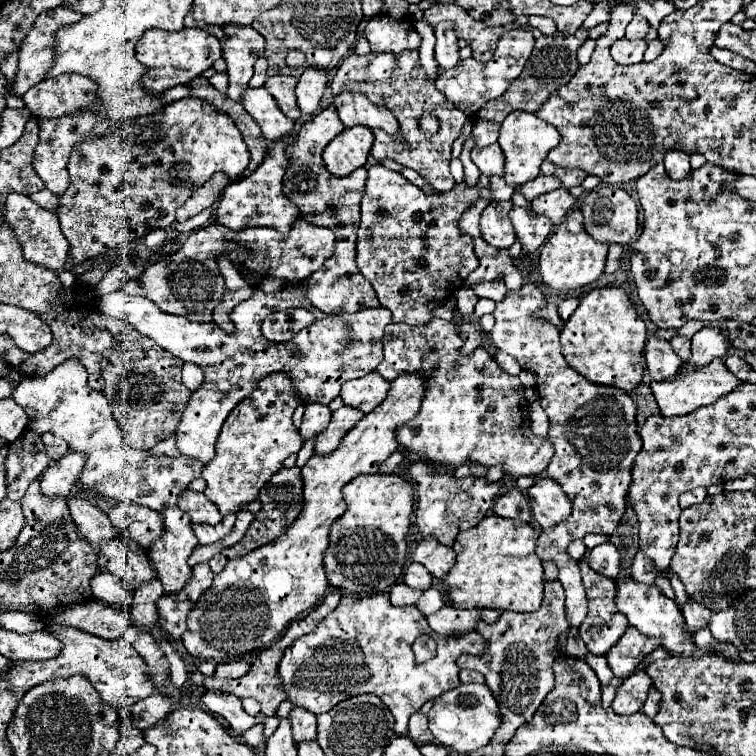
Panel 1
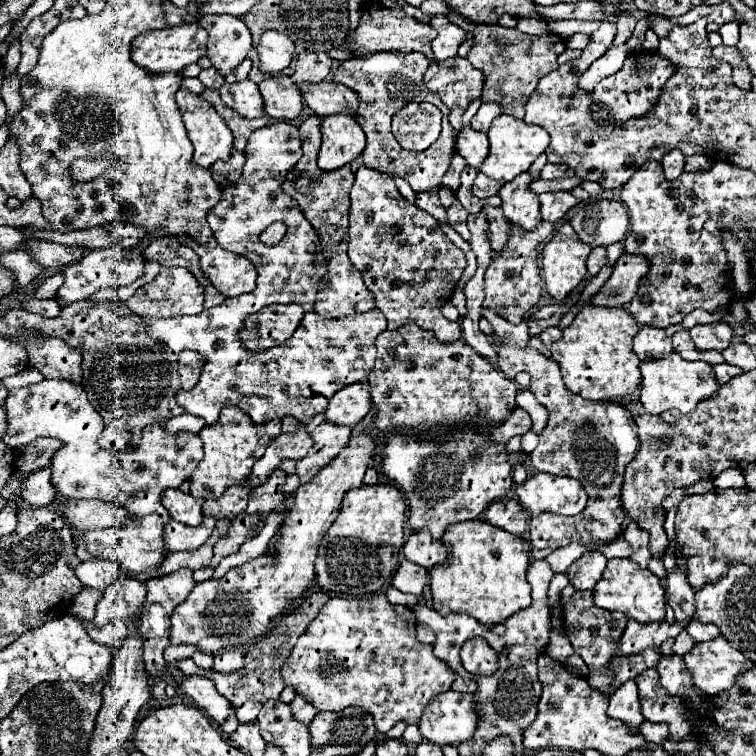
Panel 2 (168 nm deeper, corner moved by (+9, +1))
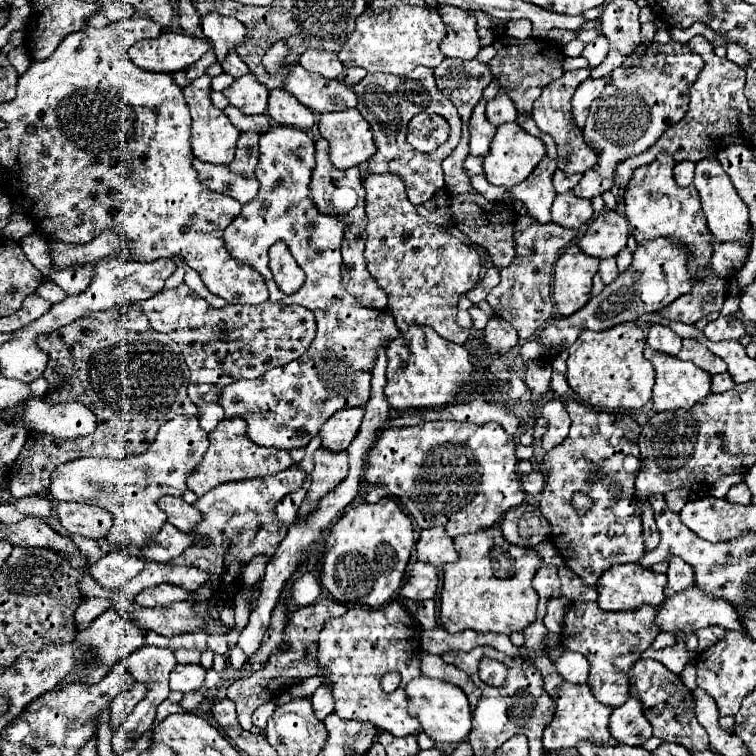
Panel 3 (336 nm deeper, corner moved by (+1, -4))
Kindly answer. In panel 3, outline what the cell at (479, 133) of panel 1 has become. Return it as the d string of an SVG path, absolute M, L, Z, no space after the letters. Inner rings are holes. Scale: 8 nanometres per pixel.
M496 94L486 106L486 116L494 126L500 126L504 122L516 120L516 108L514 108L512 100L508 100L508 96Z

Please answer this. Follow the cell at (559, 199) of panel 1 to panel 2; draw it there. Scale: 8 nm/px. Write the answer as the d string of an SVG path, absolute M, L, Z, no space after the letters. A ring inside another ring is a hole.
M556 191L556 193L542 193L540 197L540 213L542 219L548 223L560 221L576 203L578 199L572 197L568 191Z

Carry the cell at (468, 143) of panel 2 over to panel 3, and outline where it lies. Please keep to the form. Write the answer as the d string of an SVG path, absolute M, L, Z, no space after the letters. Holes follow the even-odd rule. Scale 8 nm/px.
M482 98L470 118L470 154L474 156L486 156L490 150L490 142L494 138L496 126L488 122L486 118L486 100Z

